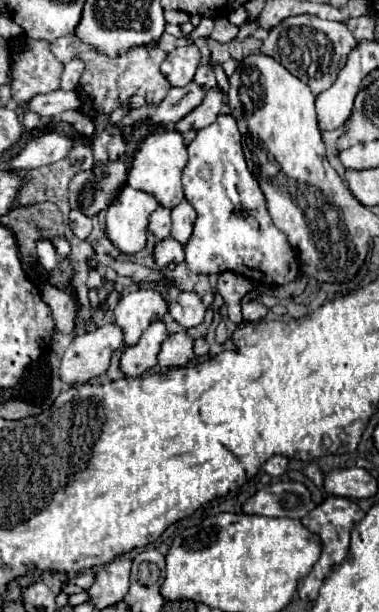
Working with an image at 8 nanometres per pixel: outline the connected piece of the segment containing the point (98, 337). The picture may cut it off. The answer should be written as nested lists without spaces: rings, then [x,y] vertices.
[[[107,324],[97,328],[95,332],[75,336],[61,358],[61,380],[69,386],[75,386],[105,374],[111,364],[113,352],[121,346],[123,332],[115,324]]]

